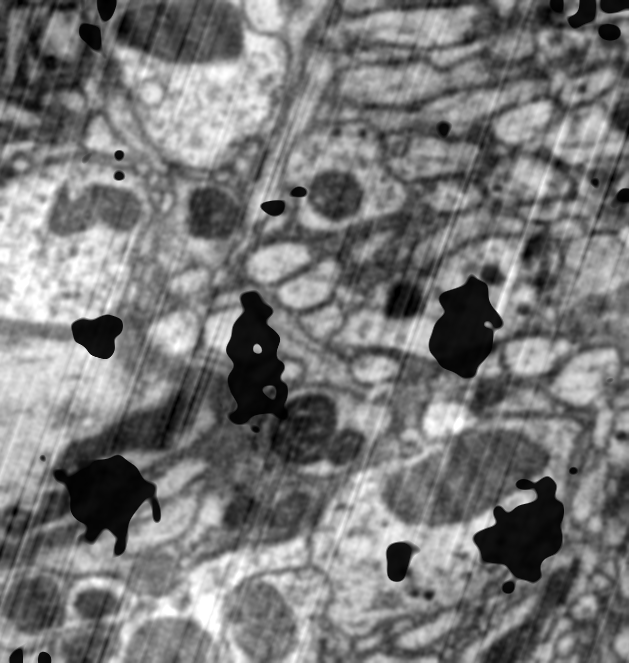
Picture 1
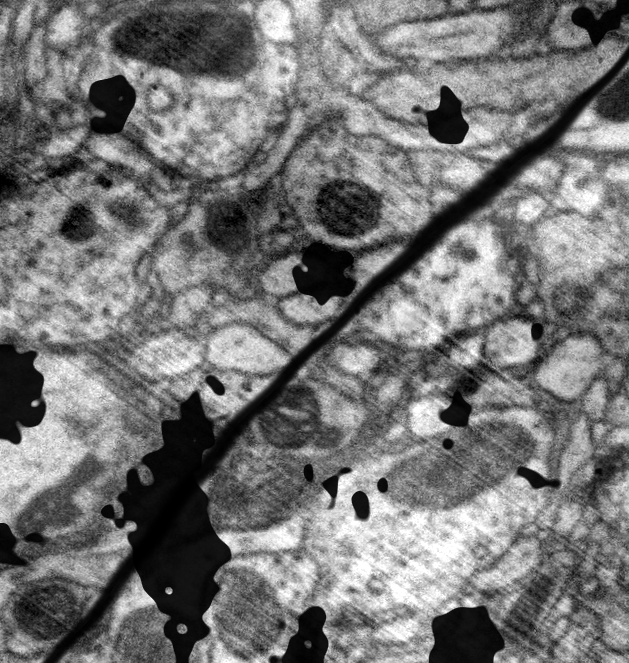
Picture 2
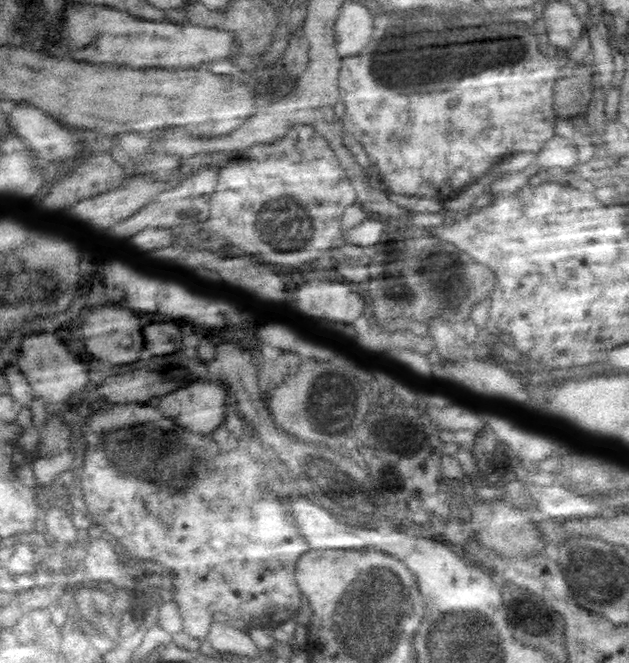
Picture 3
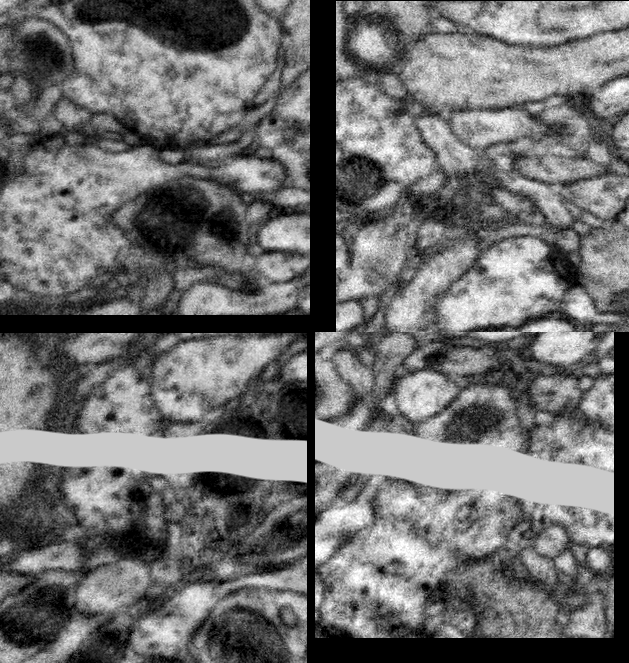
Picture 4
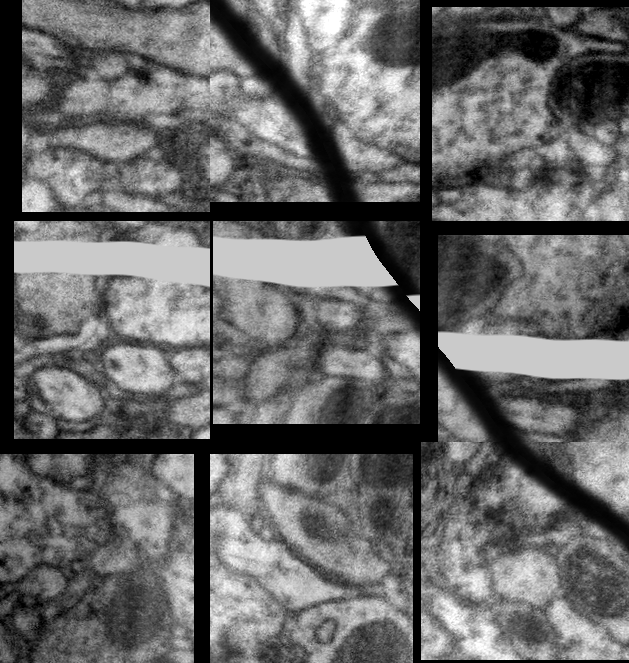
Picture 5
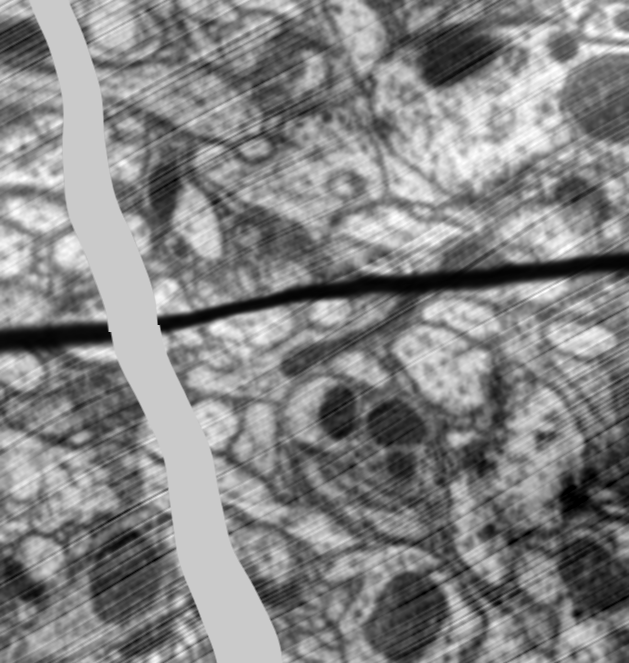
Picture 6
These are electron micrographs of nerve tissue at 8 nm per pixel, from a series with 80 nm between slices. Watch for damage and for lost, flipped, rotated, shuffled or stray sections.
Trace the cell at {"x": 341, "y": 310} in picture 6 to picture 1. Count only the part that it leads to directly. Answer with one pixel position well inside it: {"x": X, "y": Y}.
{"x": 325, "y": 321}

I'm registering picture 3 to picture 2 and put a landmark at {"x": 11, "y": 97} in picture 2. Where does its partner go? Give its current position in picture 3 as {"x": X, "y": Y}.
{"x": 618, "y": 107}

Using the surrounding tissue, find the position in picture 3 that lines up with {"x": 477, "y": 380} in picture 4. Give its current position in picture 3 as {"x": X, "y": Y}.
{"x": 143, "y": 406}

